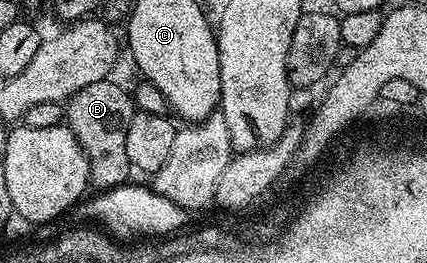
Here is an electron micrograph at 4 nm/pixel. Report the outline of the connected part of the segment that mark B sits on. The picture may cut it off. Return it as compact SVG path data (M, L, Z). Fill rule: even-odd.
M109 80L81 87L81 91L77 91L65 103L65 124L73 131L80 147L85 151L91 176L90 184L96 190L115 189L132 180L133 170L129 163L129 154L125 151L125 135L136 112L132 94Z

